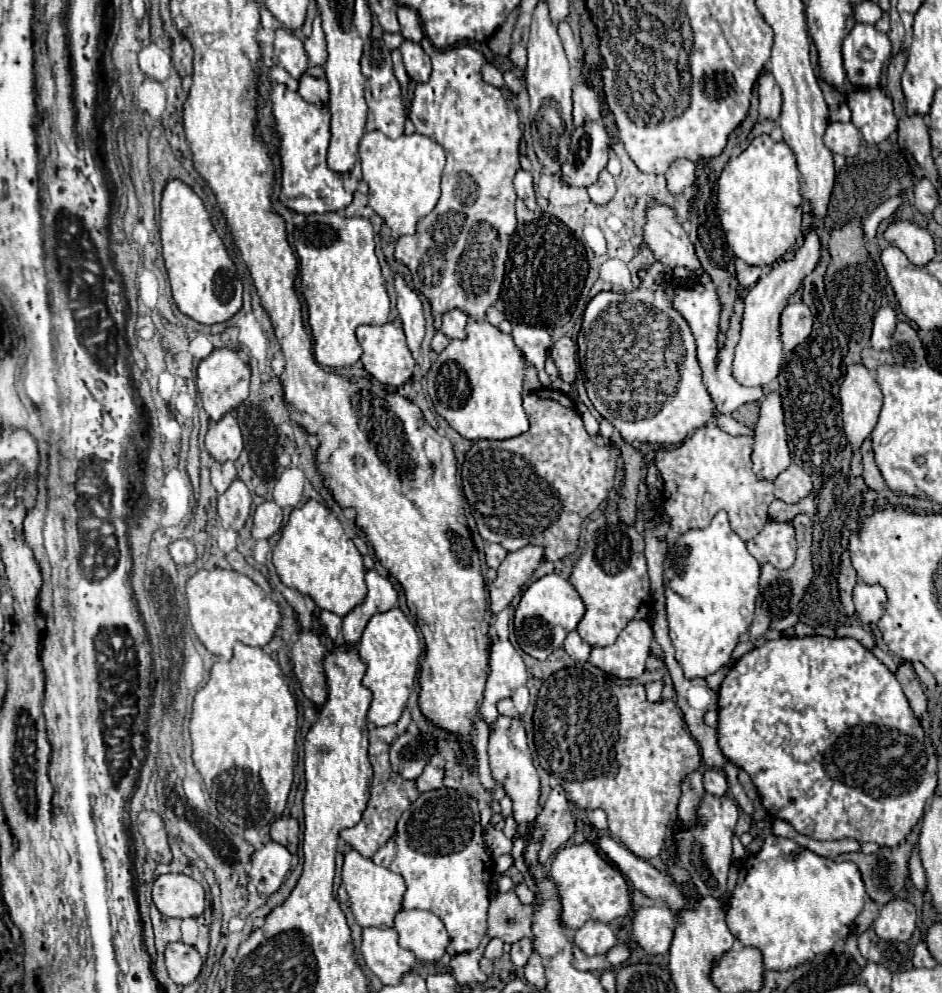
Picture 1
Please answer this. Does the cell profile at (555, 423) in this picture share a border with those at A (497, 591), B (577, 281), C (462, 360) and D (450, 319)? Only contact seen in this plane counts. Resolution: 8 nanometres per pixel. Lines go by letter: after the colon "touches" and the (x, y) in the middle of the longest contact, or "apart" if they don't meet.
A: touches (531, 544)
B: apart
C: touches (515, 435)
D: apart

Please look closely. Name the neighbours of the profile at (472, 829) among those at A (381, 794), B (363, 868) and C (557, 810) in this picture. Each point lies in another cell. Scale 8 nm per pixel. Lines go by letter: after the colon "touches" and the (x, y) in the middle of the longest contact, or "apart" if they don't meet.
A: touches (406, 808)
B: touches (396, 873)
C: apart

